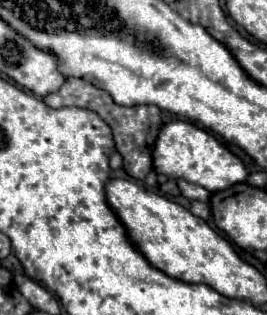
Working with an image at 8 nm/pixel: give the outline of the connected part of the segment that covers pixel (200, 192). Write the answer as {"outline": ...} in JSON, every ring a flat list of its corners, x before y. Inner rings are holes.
{"outline":[[180,179,180,181,178,181,178,187,180,187,182,195,184,195,186,199,190,199,190,201,204,201,204,203,210,201,210,191,206,191,206,189,200,187,200,185,194,185,194,183,188,183,188,181]]}

